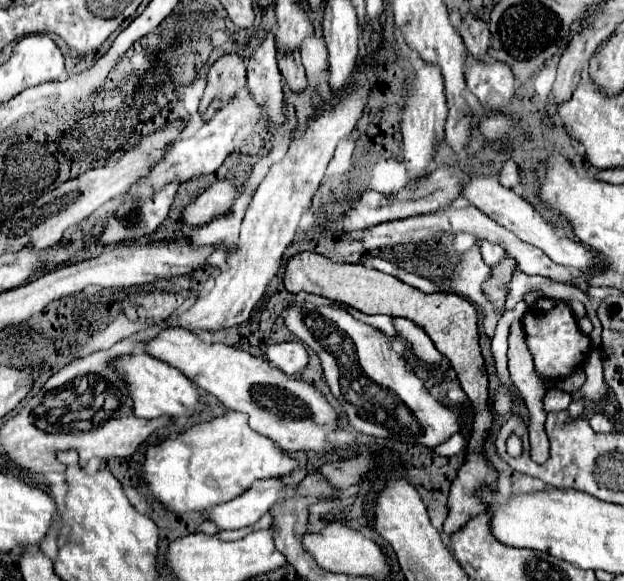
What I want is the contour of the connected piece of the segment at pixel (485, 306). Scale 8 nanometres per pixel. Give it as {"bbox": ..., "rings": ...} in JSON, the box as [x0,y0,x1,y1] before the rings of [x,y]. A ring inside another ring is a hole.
{"bbox":[449,245,503,337],"rings":[[[473,245],[469,251],[461,255],[461,263],[455,267],[449,287],[455,293],[465,295],[475,303],[475,307],[483,315],[483,327],[487,337],[493,337],[497,321],[501,319],[503,311],[495,309],[495,305],[491,305],[491,301],[487,301],[487,295],[483,293],[483,283],[487,281],[489,275],[491,275],[491,269],[483,263],[479,247]]]}

